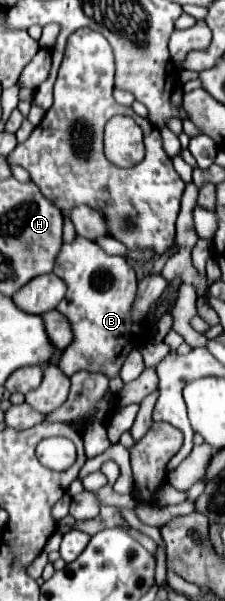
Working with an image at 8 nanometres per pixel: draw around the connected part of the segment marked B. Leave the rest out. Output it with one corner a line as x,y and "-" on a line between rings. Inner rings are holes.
76,237
74,243
64,243
56,257
54,273
66,283
68,291
58,303
58,311
68,317
72,325
72,345
68,345
58,361
66,375
78,371
100,371
108,379
120,375
132,343
144,345
148,341
148,321
132,319
132,303
136,301
136,273
134,267
120,255
104,253
94,241
-
146,329
146,337
144,337

